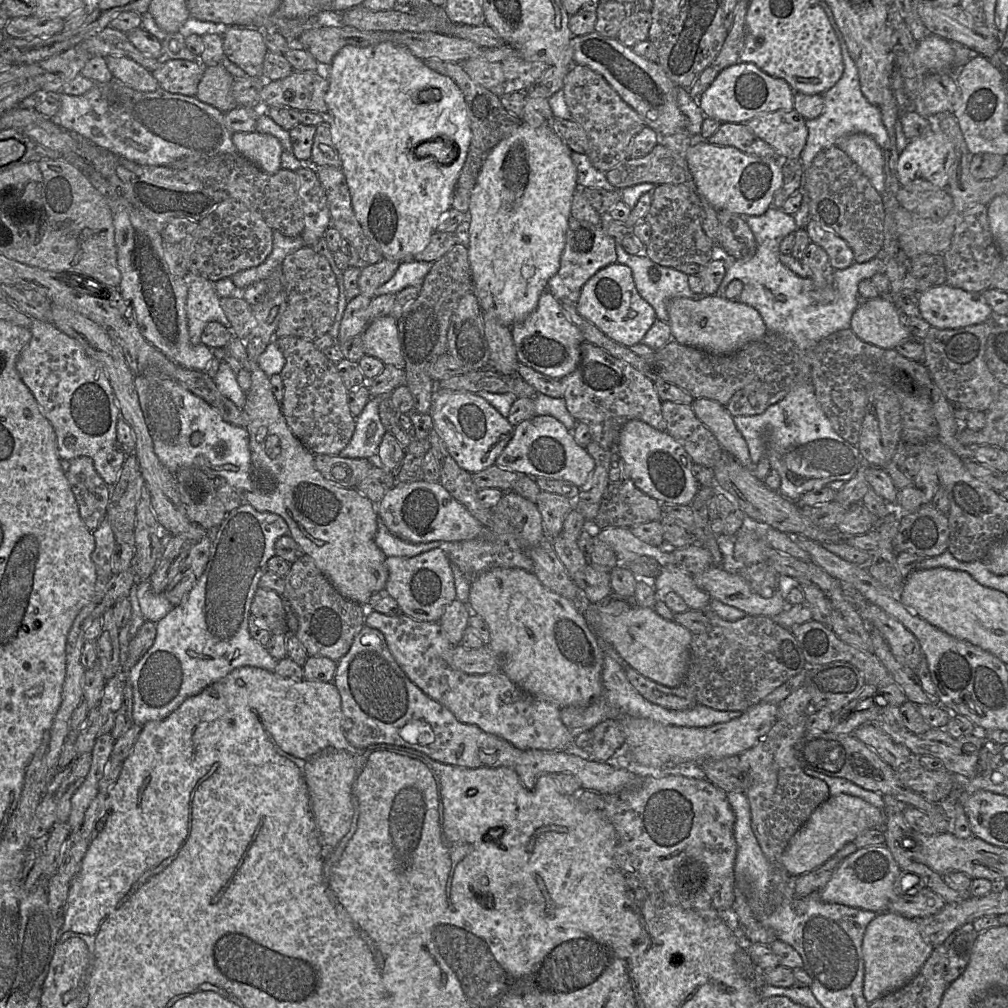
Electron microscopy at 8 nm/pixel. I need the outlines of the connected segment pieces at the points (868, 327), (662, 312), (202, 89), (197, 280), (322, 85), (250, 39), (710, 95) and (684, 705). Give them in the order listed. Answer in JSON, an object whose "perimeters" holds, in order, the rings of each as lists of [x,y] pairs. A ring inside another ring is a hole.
{"perimeters":[[[[888,297],[861,300],[853,312],[850,329],[860,340],[884,349],[895,349],[900,343],[913,339],[906,324],[906,318],[901,314],[895,302]]],[[[616,240],[617,262],[627,265],[632,270],[637,291],[655,310],[659,320],[668,322],[667,302],[674,297],[685,297],[695,300],[703,299],[706,293],[694,293],[688,285],[688,275],[670,267],[654,263],[647,255],[627,253]],[[655,268],[660,273],[659,279],[653,281],[649,271]]],[[[220,63],[204,67],[195,97],[203,103],[214,106],[223,113],[238,106],[232,96],[234,77]]],[[[188,274],[187,323],[190,342],[194,345],[202,343],[201,334],[210,321],[218,321],[226,328],[232,328],[213,284],[204,277]]],[[[294,70],[286,78],[265,80],[260,92],[261,109],[291,107],[298,111],[316,111],[326,118],[325,94],[328,88],[328,78],[322,77],[317,70]]],[[[237,25],[222,28],[223,50],[227,58],[247,75],[263,77],[263,62],[268,49],[264,31]]],[[[737,63],[722,70],[697,102],[705,117],[720,123],[746,123],[757,114],[793,110],[794,91],[789,84],[773,78],[751,63]]],[[[625,666],[625,675],[633,686],[649,702],[669,710],[688,710],[697,705],[692,694],[684,686],[669,688],[658,684]]]]}

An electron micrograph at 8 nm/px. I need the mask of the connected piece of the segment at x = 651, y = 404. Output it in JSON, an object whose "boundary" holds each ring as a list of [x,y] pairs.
{"boundary":[[[584,341],[580,345],[580,359],[575,370],[562,378],[565,385],[563,399],[568,412],[588,425],[591,440],[602,448],[616,451],[619,433],[629,420],[641,420],[653,428],[666,431],[661,399],[655,384],[629,363],[617,359],[604,349]]]}

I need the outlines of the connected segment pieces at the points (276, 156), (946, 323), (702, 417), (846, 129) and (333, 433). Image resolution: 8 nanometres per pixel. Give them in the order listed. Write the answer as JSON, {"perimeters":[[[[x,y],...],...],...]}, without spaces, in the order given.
{"perimeters":[[[[234,132],[232,141],[238,153],[256,164],[263,171],[274,174],[281,168],[280,141],[270,135],[254,132]]],[[[948,284],[919,293],[919,316],[930,326],[956,329],[981,324],[993,317],[981,293],[972,293]]],[[[707,398],[694,399],[691,406],[697,418],[717,438],[721,448],[754,473],[757,464],[752,463],[746,440],[726,407]]],[[[838,40],[843,60],[843,74],[839,81],[823,94],[824,107],[822,113],[815,119],[805,120],[808,135],[805,146],[800,154],[799,161],[803,167],[803,173],[807,170],[821,150],[835,145],[841,137],[863,133],[872,137],[882,150],[888,148],[889,137],[881,120],[881,113],[878,107],[871,105],[863,96],[857,68],[849,55],[844,40]]],[[[283,336],[278,337],[276,343],[285,357],[285,365],[280,372],[284,386],[284,397],[280,407],[288,427],[314,455],[339,455],[340,451],[347,446],[352,438],[356,417],[350,411],[348,390],[335,364],[322,351],[317,349],[311,340],[295,336]]]]}

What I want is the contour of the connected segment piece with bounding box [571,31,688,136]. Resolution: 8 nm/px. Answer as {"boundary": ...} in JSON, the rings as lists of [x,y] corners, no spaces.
{"boundary":[[[593,31],[574,36],[571,40],[574,64],[588,66],[602,75],[618,95],[640,116],[645,126],[659,136],[673,135],[687,131],[688,119],[677,103],[677,86],[658,63],[638,54],[622,44],[617,38],[606,37]]]}

